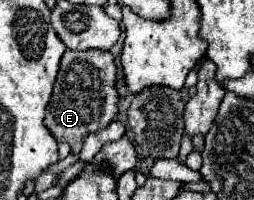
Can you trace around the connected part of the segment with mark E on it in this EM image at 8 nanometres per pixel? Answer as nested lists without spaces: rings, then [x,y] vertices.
[[[67,49],[61,57],[59,75],[55,81],[55,89],[51,101],[47,105],[45,125],[53,133],[59,143],[67,143],[71,153],[77,155],[83,147],[87,135],[107,127],[119,113],[119,95],[115,89],[117,67],[113,55],[103,49],[87,49],[87,51],[71,51]]]

